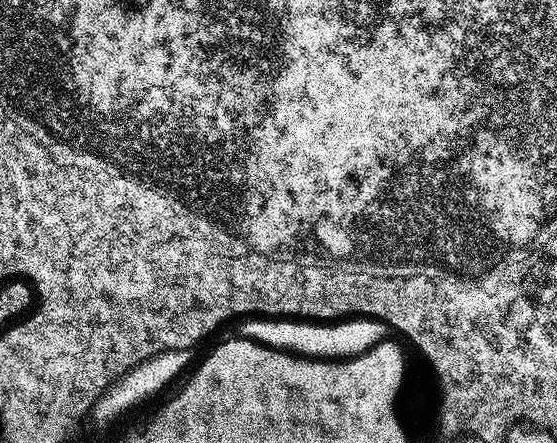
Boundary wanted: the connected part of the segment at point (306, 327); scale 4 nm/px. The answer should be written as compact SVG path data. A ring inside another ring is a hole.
M278 317L275 319L252 319L248 323L249 325L242 329L243 336L248 340L248 345L256 345L256 349L264 349L267 353L280 353L280 357L292 357L292 361L309 361L312 365L352 365L352 361L364 361L364 357L368 357L368 347L358 347L356 349L356 340L359 337L372 343L379 340L391 341L394 337L393 330L387 327L381 328L381 333L372 329L373 322L368 319L361 320L357 324L352 319L340 319L335 323L313 323L308 319Z

